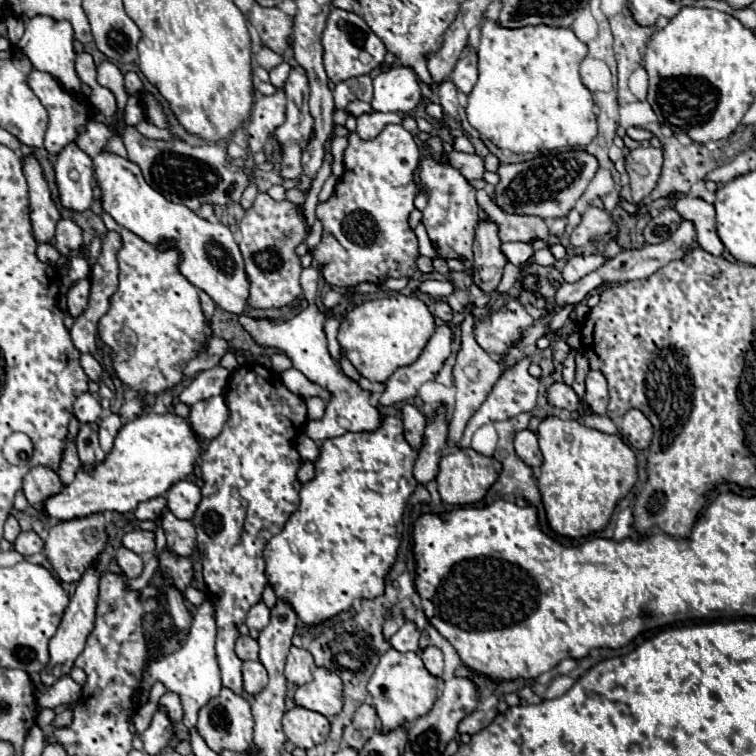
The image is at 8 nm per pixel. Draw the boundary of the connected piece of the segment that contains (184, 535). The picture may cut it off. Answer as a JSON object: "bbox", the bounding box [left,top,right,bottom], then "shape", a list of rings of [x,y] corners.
{"bbox":[162,511,196,557],"shape":[[[170,511],[162,515],[162,529],[166,533],[166,547],[182,557],[188,557],[196,545],[196,531],[190,521],[176,519]]]}

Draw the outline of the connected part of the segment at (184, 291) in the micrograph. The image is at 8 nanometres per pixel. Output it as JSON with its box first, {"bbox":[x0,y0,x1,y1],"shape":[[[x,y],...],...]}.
{"bbox":[100,213,210,405],"shape":[[[108,213],[102,215],[104,223],[110,231],[118,231],[122,235],[122,249],[120,249],[120,285],[118,291],[110,299],[110,309],[108,313],[100,319],[100,339],[112,347],[114,353],[114,369],[116,375],[130,385],[134,391],[140,391],[144,395],[144,401],[148,405],[154,405],[154,395],[160,391],[166,391],[182,381],[182,369],[186,361],[190,361],[194,355],[200,353],[200,347],[204,341],[210,337],[210,327],[206,325],[204,313],[200,309],[198,301],[198,289],[180,275],[178,263],[180,263],[180,253],[170,249],[170,251],[158,251],[132,231],[120,227]]]}

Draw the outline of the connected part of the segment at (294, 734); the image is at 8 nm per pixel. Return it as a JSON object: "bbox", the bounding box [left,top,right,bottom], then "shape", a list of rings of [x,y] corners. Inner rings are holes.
{"bbox":[282,705,330,749],"shape":[[[298,705],[284,713],[282,727],[288,741],[302,749],[312,749],[324,743],[330,733],[330,723],[324,715]]]}

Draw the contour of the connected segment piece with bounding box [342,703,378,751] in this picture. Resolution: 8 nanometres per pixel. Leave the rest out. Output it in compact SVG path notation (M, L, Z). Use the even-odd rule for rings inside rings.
M368 703L360 705L352 717L352 723L348 727L344 727L344 735L342 735L344 743L350 745L352 749L360 751L360 747L364 747L364 743L374 735L376 721L378 721L376 711Z

